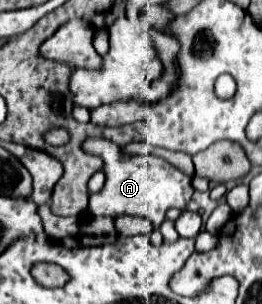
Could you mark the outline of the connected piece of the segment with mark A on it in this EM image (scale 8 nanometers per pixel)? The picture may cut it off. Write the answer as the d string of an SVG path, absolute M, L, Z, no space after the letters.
M87 137L81 143L81 147L91 155L99 155L104 161L102 171L106 176L105 187L99 193L91 195L87 209L91 215L113 217L113 219L119 215L139 215L149 219L153 227L159 229L159 225L165 219L165 211L169 207L185 209L193 197L195 187L191 183L191 177L161 157L129 155L123 151L123 147L103 137Z

